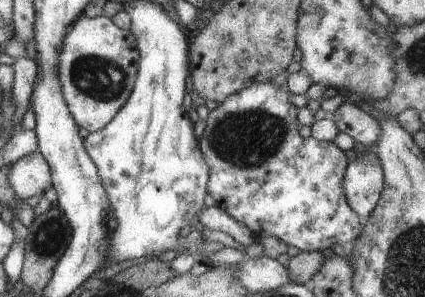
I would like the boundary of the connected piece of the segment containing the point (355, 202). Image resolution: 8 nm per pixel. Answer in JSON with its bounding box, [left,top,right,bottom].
[345,151,383,220]

